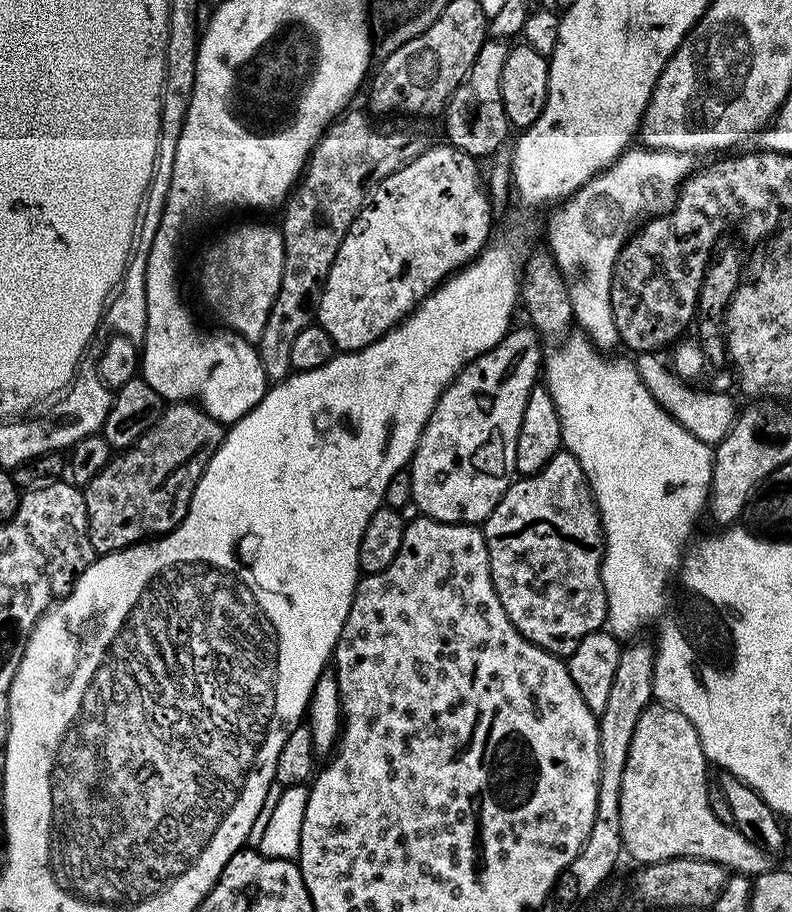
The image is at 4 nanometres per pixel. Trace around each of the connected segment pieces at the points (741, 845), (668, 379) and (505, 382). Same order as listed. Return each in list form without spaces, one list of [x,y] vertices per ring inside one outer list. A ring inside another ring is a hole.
[[[649,704],[638,718],[634,742],[630,742],[620,799],[624,852],[632,855],[637,865],[670,858],[698,858],[718,862],[729,873],[742,876],[755,878],[769,871],[769,853],[754,846],[731,823],[714,818],[707,802],[708,771],[708,759],[690,718],[667,704]]]
[[[641,352],[635,355],[633,364],[638,370],[638,376],[642,378],[643,384],[649,390],[651,396],[668,416],[672,416],[688,433],[694,434],[699,441],[704,441],[710,446],[715,446],[720,443],[722,438],[728,436],[729,430],[733,426],[733,422],[738,415],[737,408],[734,408],[733,400],[722,392],[706,392],[704,390],[694,390],[685,384],[687,384],[681,377],[679,377],[675,371],[669,367],[664,361],[660,360],[660,356],[657,353]]]
[[[513,327],[498,346],[469,362],[438,398],[410,461],[412,503],[419,506],[423,515],[447,524],[480,526],[494,506],[498,506],[502,494],[512,485],[516,472],[514,450],[522,426],[522,410],[526,410],[526,398],[530,398],[530,390],[538,383],[542,372],[540,348],[542,341],[535,328]]]

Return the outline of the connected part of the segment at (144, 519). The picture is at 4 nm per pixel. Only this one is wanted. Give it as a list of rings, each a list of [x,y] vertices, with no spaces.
[[[169,403],[164,413],[154,422],[154,426],[150,426],[150,430],[146,430],[146,434],[142,434],[142,438],[138,438],[136,444],[123,449],[89,484],[83,485],[88,533],[93,553],[121,552],[122,549],[130,548],[134,544],[167,536],[173,532],[186,518],[194,490],[210,458],[214,458],[218,446],[223,442],[225,431],[225,425],[195,403]]]

